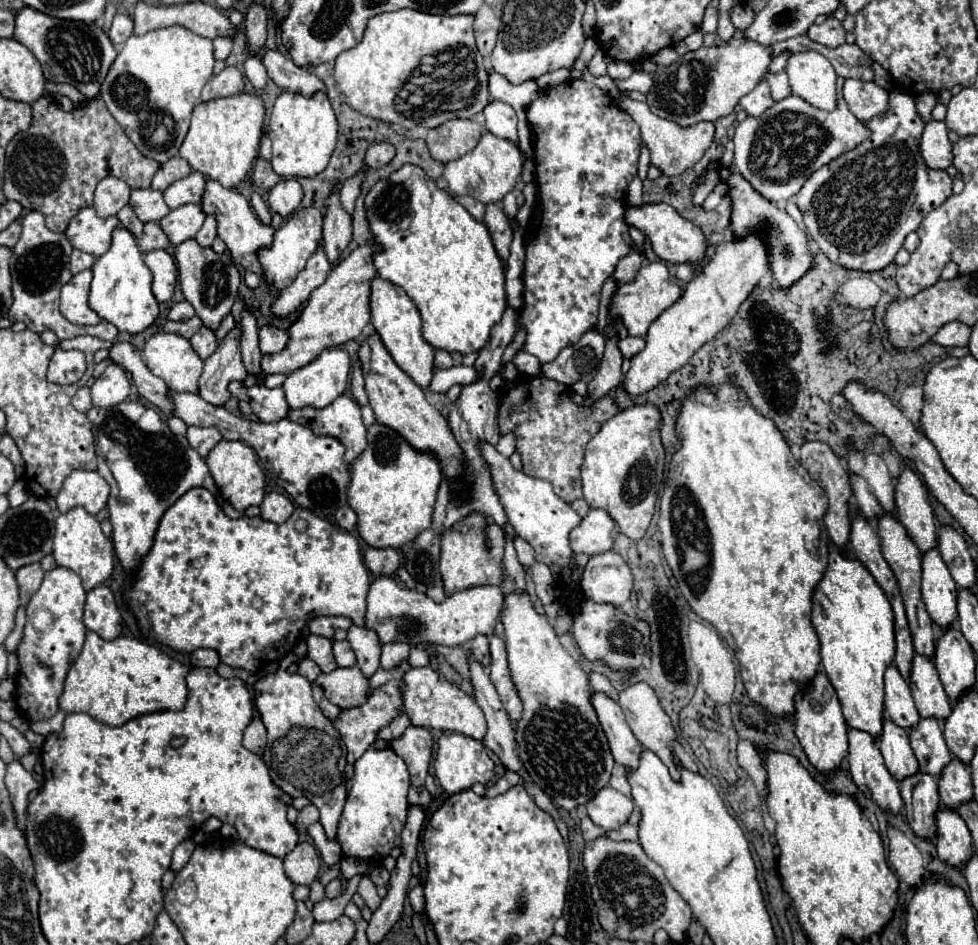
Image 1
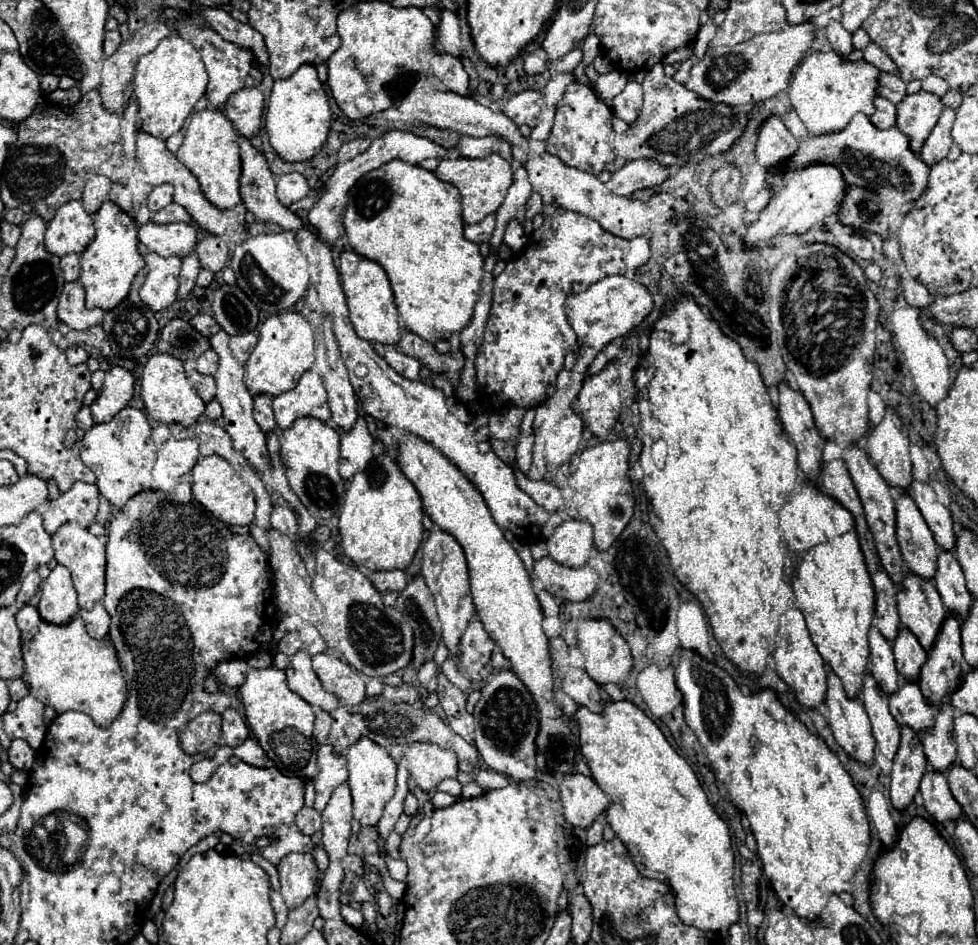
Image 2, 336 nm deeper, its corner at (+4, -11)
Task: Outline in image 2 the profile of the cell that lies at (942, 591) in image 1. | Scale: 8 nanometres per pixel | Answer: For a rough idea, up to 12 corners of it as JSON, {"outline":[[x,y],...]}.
{"outline":[[908,492],[896,502],[908,572],[934,578],[940,548]]}

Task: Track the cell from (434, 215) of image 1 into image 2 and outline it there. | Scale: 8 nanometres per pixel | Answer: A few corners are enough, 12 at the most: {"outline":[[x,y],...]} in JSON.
{"outline":[[392,160],[360,178],[348,244],[404,326],[468,326],[484,256],[456,186]]}

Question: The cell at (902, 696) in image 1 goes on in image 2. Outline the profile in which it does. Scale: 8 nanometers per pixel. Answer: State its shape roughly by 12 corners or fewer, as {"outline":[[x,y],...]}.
{"outline":[[870,630],[870,670],[880,690],[900,690],[892,644]]}

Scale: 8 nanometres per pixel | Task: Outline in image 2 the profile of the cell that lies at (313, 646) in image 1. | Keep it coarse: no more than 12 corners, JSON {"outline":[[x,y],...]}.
{"outline":[[314,654],[312,664],[324,688],[340,704],[366,698],[362,676],[340,656]]}

